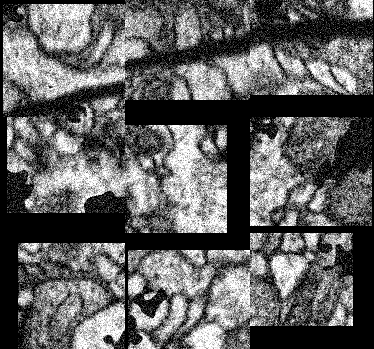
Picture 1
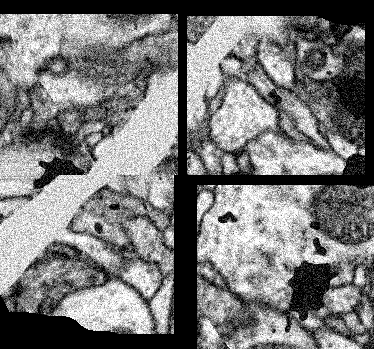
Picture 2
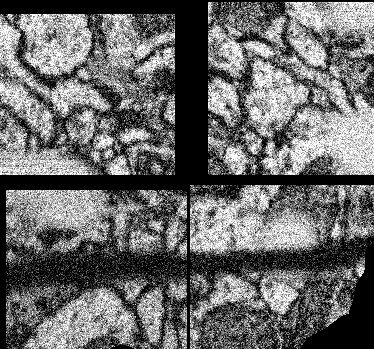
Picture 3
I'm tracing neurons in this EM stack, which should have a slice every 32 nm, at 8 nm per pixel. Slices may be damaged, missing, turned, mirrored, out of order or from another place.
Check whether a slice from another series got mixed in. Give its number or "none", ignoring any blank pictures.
none

